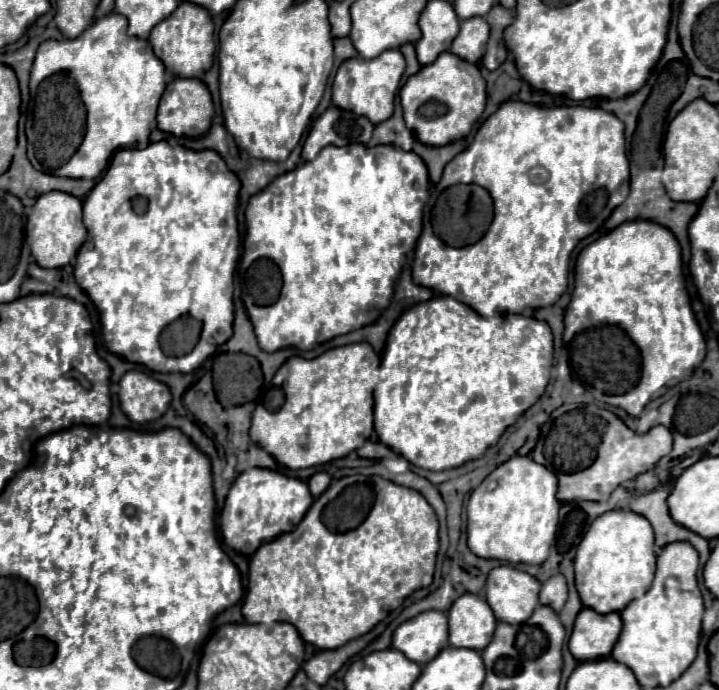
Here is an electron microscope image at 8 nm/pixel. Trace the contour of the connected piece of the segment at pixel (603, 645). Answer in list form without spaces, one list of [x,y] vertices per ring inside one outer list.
[[[589,607],[581,609],[569,639],[569,651],[577,661],[607,659],[621,633],[619,613],[601,615]]]

